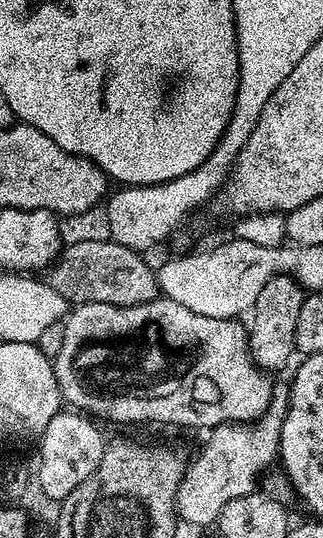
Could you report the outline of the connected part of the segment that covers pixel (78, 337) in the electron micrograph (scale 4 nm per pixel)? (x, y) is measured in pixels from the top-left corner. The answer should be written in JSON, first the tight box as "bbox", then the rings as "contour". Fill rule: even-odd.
{"bbox":[52,295,274,431],"contour":[[[158,295],[153,301],[131,307],[115,307],[111,303],[87,303],[76,306],[64,318],[63,347],[59,347],[59,355],[52,358],[55,379],[59,383],[62,402],[74,410],[80,411],[94,419],[105,421],[122,421],[129,425],[132,421],[158,421],[161,425],[182,425],[185,429],[202,429],[208,431],[217,425],[230,423],[248,423],[257,421],[267,411],[273,398],[274,378],[257,364],[253,350],[249,348],[249,335],[240,320],[215,319],[210,316],[199,315],[190,308],[175,303],[171,298]]]}

